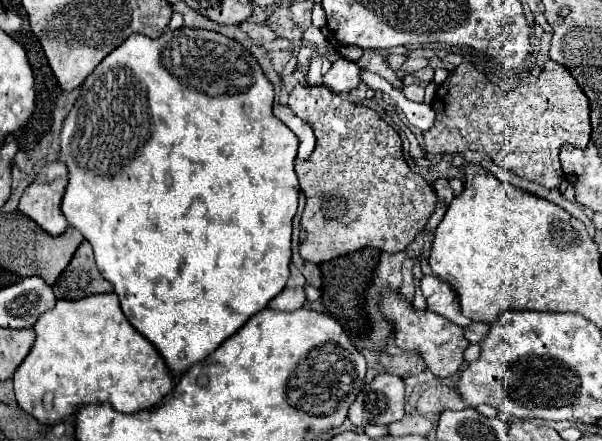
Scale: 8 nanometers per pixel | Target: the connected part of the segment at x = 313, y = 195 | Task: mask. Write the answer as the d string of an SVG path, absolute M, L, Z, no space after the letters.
M294 86L288 106L300 118L310 122L316 136L312 156L308 160L296 160L300 188L306 194L306 208L300 220L300 256L320 264L362 248L378 248L382 252L404 250L430 220L438 198L432 186L406 164L402 156L402 140L396 130L388 126L376 110L342 100L326 86Z

